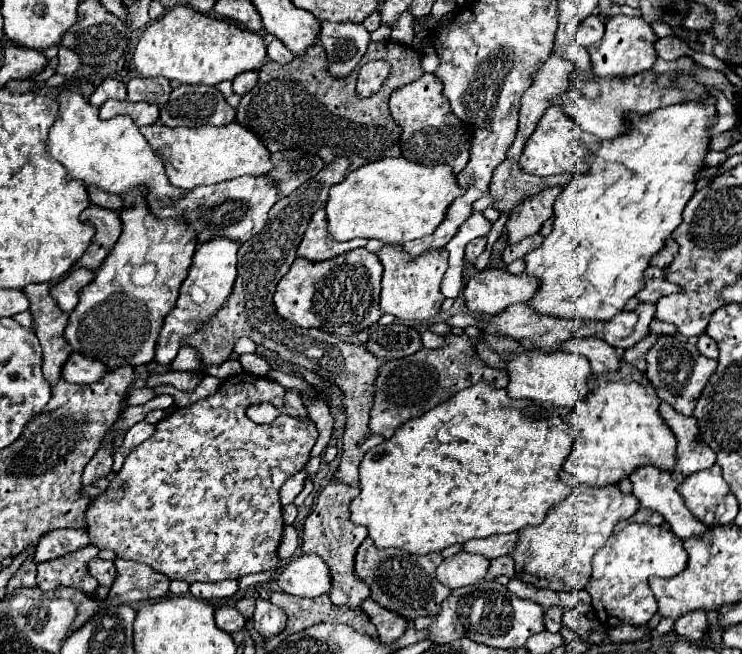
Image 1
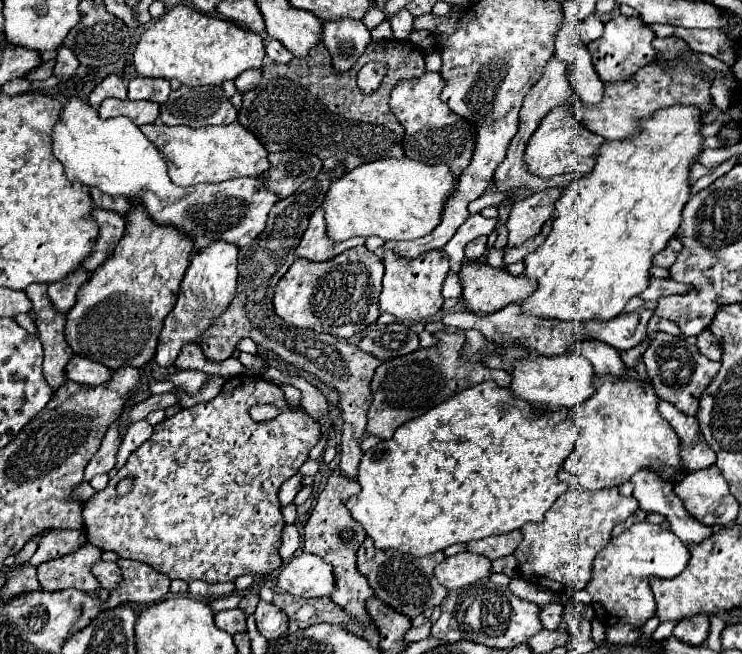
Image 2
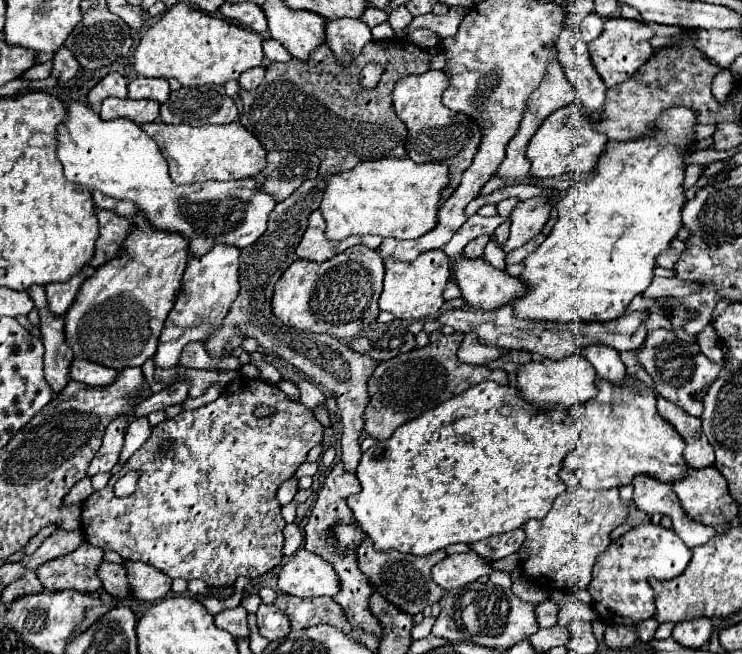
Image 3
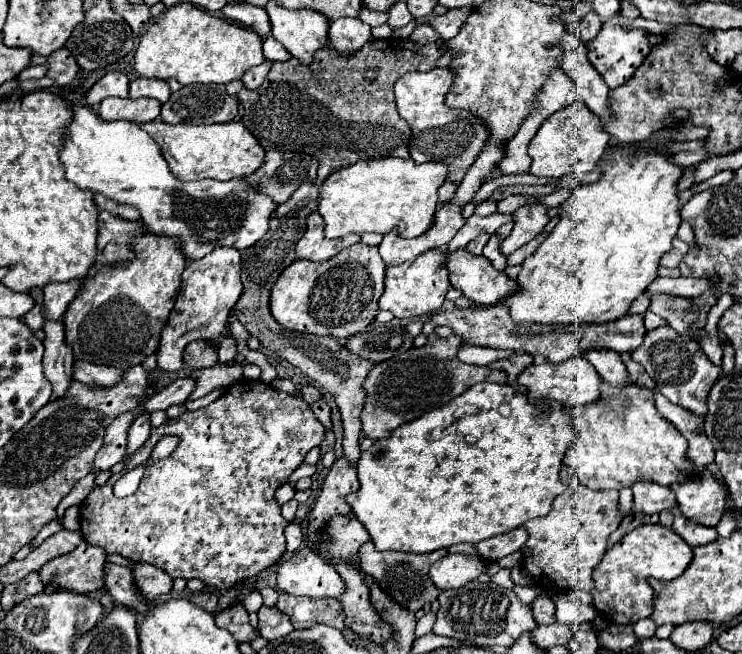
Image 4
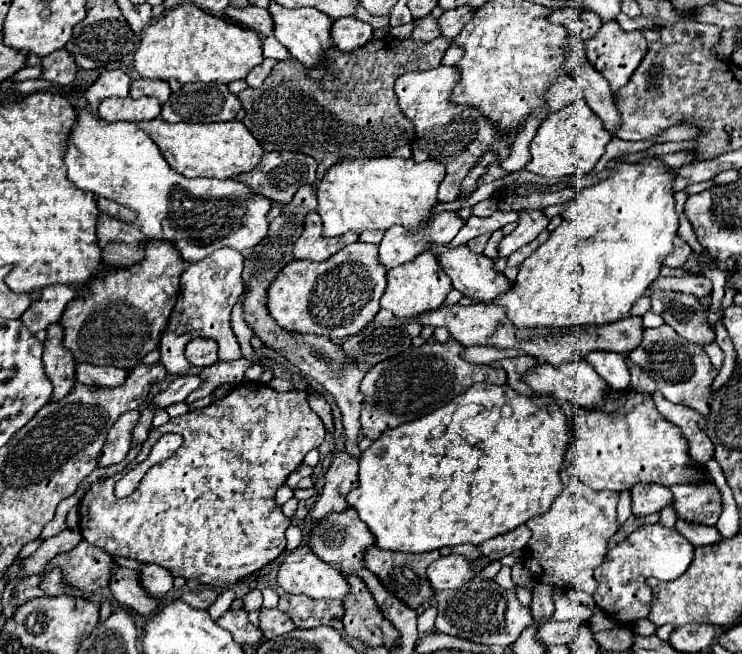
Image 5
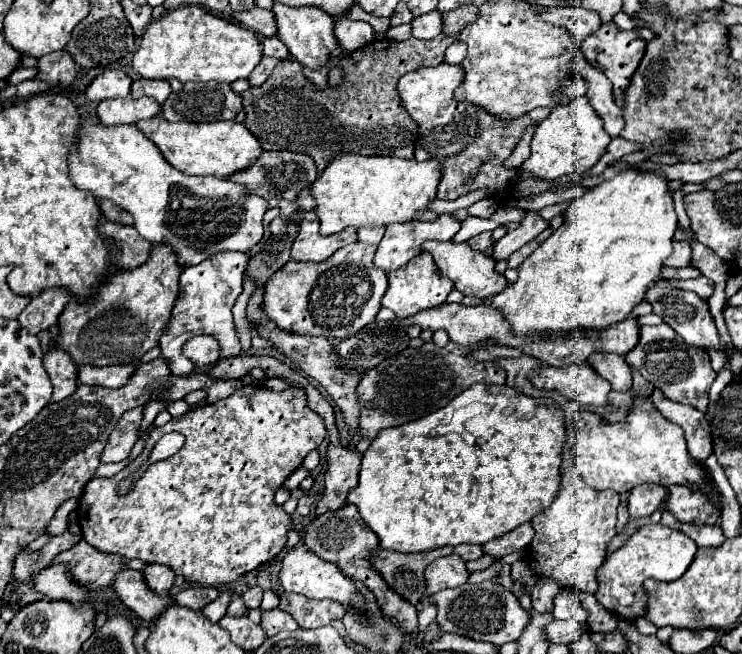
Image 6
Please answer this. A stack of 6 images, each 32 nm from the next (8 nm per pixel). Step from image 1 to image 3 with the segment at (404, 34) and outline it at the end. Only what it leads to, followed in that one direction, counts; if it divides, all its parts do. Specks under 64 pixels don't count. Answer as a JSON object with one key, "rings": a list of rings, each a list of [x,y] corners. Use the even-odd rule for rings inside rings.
{"rings":[[[400,6],[400,8],[396,8],[394,12],[390,12],[388,22],[390,22],[390,26],[394,28],[394,36],[396,36],[396,38],[404,38],[404,36],[406,36],[404,30],[410,26],[412,14],[406,10],[406,6]]]}

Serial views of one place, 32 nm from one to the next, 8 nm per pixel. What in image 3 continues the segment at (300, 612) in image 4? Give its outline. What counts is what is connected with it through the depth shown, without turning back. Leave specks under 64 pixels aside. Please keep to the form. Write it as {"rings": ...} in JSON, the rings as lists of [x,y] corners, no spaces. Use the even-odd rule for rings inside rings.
{"rings":[[[278,594],[274,605],[280,608],[284,614],[288,614],[290,618],[290,626],[292,630],[300,630],[300,628],[310,628],[314,624],[332,624],[338,626],[340,630],[354,634],[356,628],[350,626],[344,610],[328,596],[324,598],[296,598],[290,594]]]}

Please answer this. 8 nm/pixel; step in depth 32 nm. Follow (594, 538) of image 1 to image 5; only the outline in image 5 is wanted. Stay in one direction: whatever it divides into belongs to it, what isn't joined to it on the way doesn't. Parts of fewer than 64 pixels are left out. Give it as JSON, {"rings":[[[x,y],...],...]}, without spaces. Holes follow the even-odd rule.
{"rings":[[[562,469],[560,477],[564,492],[554,500],[546,514],[526,522],[532,532],[532,538],[524,548],[530,556],[524,558],[524,566],[536,576],[538,582],[550,584],[554,588],[596,588],[596,580],[592,574],[608,552],[610,536],[618,530],[618,492],[596,492],[582,484],[578,476],[566,469]]]}

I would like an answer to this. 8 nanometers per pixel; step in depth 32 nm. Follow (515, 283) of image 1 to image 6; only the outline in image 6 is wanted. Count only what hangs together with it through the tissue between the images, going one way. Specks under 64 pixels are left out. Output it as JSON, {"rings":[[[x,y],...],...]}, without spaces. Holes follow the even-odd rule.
{"rings":[[[428,242],[424,244],[424,250],[430,252],[438,264],[438,268],[442,270],[444,276],[448,276],[454,282],[454,288],[460,290],[464,296],[474,296],[474,298],[494,298],[496,294],[500,294],[508,282],[502,274],[498,274],[494,270],[494,260],[482,252],[472,250],[466,242],[462,244],[454,244],[454,242]]]}

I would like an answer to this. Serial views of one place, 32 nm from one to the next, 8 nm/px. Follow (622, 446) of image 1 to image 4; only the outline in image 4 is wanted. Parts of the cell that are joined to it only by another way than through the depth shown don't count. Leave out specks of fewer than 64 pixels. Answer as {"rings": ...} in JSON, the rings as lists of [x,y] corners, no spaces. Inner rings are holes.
{"rings":[[[628,382],[624,388],[612,388],[610,384],[602,384],[600,388],[600,398],[588,406],[573,406],[571,408],[572,424],[578,430],[578,438],[572,444],[572,448],[564,456],[564,464],[570,466],[578,480],[592,490],[610,490],[610,488],[624,488],[632,486],[636,480],[652,480],[658,484],[674,484],[674,482],[684,482],[690,476],[686,474],[674,474],[670,472],[670,466],[676,466],[680,462],[686,462],[686,440],[668,424],[658,413],[654,394],[646,388],[638,388],[636,384]]]}

